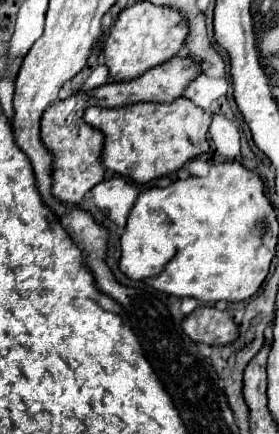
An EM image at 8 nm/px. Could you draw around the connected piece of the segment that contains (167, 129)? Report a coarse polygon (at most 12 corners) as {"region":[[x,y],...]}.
{"region":[[188,98],[90,106],[102,164],[138,184],[210,150]]}

